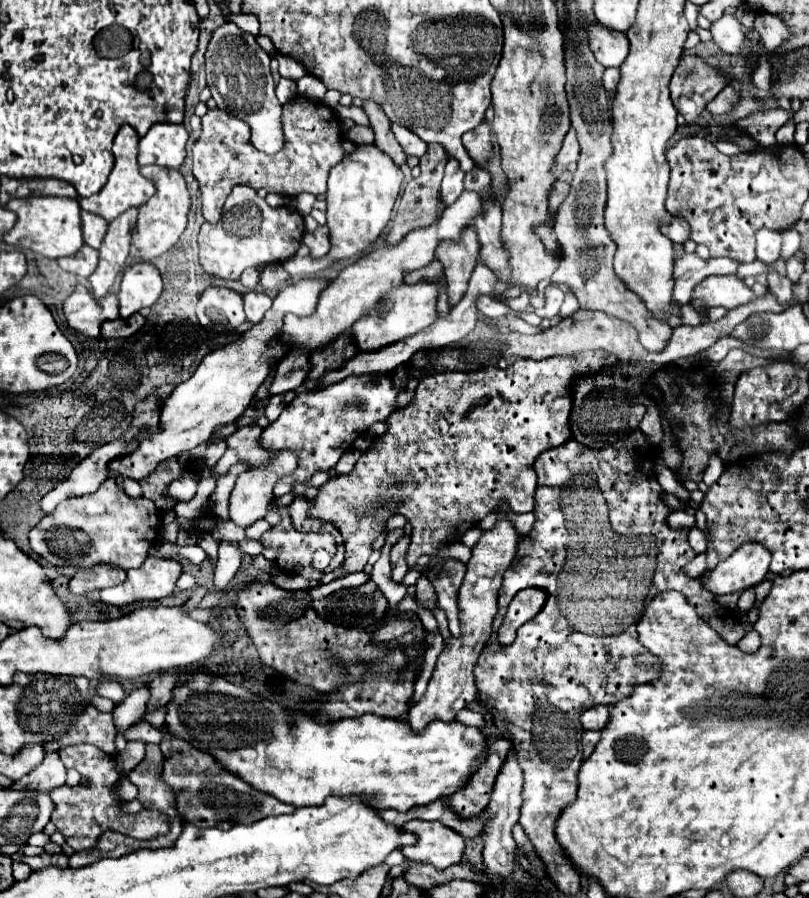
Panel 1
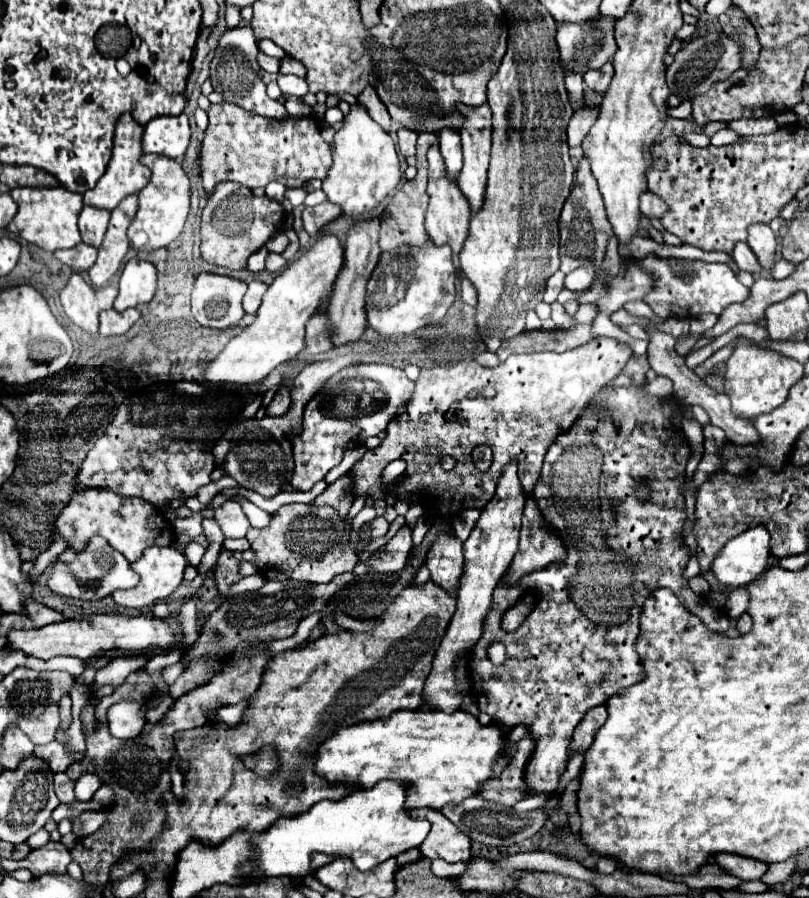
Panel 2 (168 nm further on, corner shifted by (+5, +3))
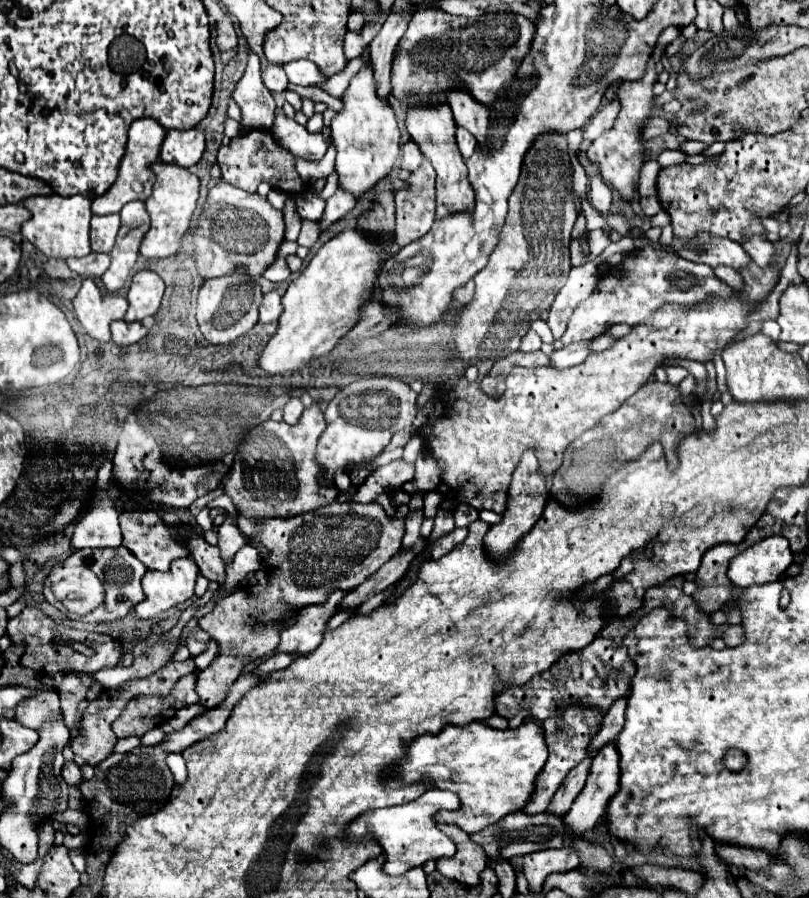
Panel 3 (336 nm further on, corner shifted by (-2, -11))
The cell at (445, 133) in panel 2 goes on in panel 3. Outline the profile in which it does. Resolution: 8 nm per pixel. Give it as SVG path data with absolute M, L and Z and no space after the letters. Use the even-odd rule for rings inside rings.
M463 127L457 129L457 147L459 147L459 153L461 157L467 161L473 151L475 151L475 137L471 137L469 131L463 131Z

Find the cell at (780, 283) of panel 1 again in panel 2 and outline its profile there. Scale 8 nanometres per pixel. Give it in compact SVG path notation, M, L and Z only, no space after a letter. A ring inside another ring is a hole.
M736 243L734 251L732 251L732 259L738 265L738 269L744 269L744 271L750 271L750 273L762 271L760 263L756 261L756 255L752 253L752 249L746 243Z

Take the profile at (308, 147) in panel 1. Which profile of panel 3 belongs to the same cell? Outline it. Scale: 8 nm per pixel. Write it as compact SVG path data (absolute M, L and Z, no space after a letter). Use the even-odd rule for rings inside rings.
M249 129L243 135L231 139L229 145L221 145L217 153L217 163L221 167L221 181L239 187L247 193L255 193L259 183L269 183L273 189L279 189L289 195L301 195L307 191L307 183L299 177L295 169L295 157L291 151L281 147L269 131Z

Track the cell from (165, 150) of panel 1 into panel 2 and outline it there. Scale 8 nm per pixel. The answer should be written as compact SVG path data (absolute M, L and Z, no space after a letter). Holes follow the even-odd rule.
M188 115L176 117L156 117L146 123L142 149L144 153L158 153L170 159L182 159L190 143L190 123Z

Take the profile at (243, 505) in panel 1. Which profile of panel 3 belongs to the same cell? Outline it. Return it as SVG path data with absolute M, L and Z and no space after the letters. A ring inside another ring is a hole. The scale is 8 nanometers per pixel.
M229 515L229 517L225 519L225 523L217 529L217 533L219 533L219 543L217 543L217 547L221 549L221 555L223 555L223 561L225 561L225 563L231 561L233 555L235 555L243 545L247 545L245 535L237 529L237 525L235 525L235 521L233 521L231 515Z

